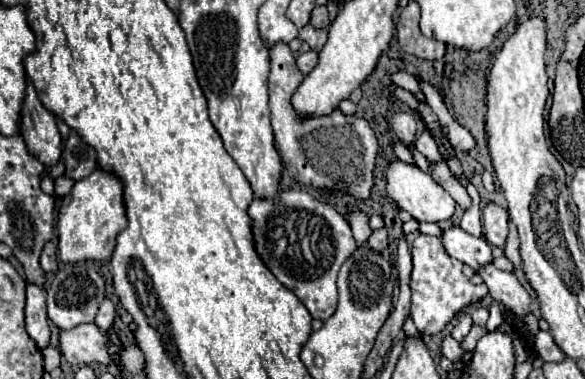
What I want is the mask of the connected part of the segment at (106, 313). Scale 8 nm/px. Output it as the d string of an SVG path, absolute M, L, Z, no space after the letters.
M107 298L107 300L103 302L103 306L99 308L99 312L97 312L95 324L97 324L97 328L99 328L101 332L105 332L105 330L111 328L113 318L115 318L115 306L113 306L113 302Z

